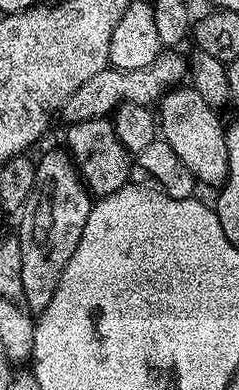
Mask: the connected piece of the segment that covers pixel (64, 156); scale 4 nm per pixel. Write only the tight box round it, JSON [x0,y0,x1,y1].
[19,148,94,315]

